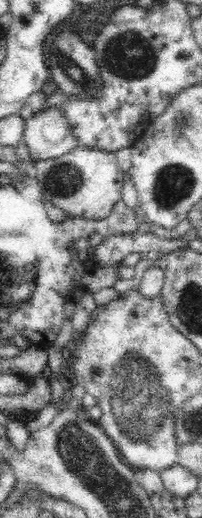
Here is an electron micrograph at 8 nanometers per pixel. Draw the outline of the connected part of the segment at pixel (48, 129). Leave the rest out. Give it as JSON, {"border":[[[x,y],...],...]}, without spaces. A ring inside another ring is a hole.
{"border":[[[45,108],[25,122],[25,142],[36,160],[58,158],[80,146],[63,108]]]}

